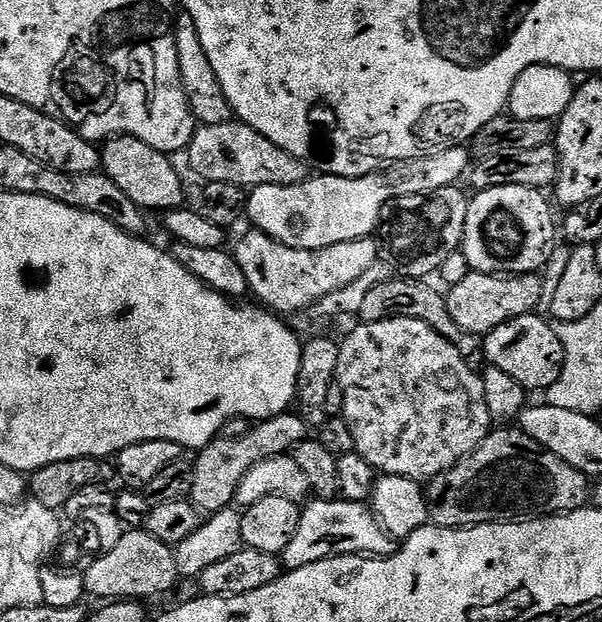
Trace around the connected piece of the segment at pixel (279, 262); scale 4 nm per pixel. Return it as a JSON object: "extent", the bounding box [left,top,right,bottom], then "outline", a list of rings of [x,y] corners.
{"extent":[233,229,377,316],"outline":[[[250,229],[237,244],[233,246],[233,253],[243,276],[247,278],[250,293],[256,295],[262,305],[271,309],[274,313],[288,316],[291,312],[297,312],[303,308],[308,309],[325,296],[345,288],[355,281],[360,275],[365,274],[377,259],[377,241],[374,237],[355,239],[351,242],[336,243],[335,246],[324,247],[323,250],[305,251],[289,246],[283,246],[279,241]]]}

